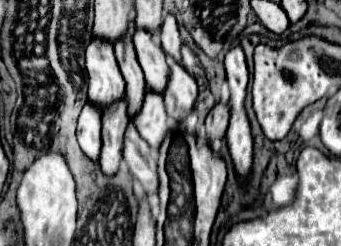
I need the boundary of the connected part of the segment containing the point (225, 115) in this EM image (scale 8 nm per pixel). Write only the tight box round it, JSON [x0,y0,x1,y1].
[206,104,230,144]

